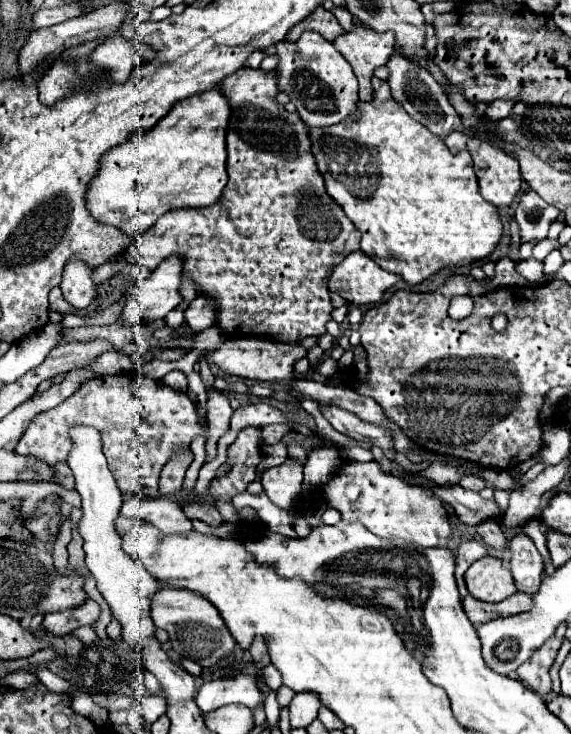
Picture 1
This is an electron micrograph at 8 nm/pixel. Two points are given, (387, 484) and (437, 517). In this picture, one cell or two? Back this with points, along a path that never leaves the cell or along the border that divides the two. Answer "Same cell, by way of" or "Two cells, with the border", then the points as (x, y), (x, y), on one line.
Same cell, by way of (404, 490)

